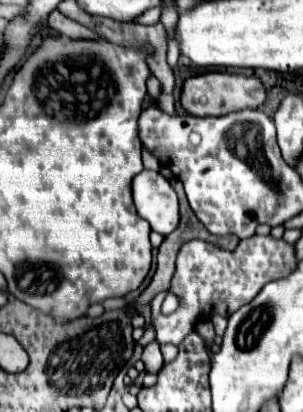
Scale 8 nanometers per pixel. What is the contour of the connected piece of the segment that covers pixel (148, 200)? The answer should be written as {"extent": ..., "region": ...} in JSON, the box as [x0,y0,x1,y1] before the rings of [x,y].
{"extent":[133,170,179,236],"region":[[[143,170],[133,178],[133,204],[137,214],[151,224],[151,230],[167,236],[179,224],[177,194],[159,172]]]}

